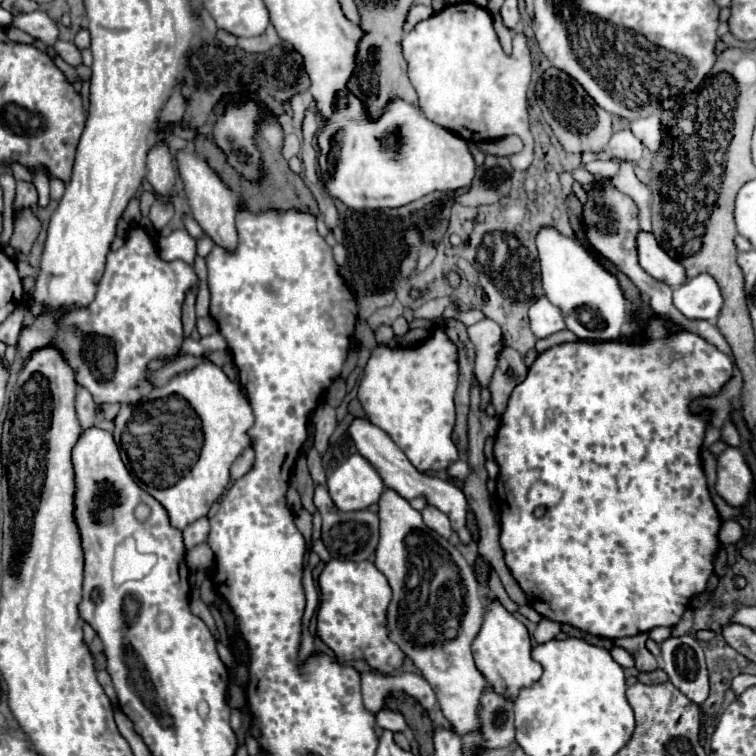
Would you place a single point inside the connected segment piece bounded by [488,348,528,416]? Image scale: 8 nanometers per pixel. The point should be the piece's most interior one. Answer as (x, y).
(510, 370)

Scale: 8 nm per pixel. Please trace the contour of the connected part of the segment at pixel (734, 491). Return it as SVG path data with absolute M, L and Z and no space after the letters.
M728 446L718 454L716 462L716 492L730 506L742 506L748 500L748 494L754 486L750 468L744 462L744 456L738 448Z

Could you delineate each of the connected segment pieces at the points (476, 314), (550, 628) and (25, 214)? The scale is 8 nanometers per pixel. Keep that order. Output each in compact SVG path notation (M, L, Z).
M462 310L462 312L458 312L458 318L460 318L460 322L464 322L466 326L472 326L472 322L480 322L480 320L484 320L486 316L484 316L484 312L480 312L480 310Z
M542 618L540 624L538 624L538 628L536 628L536 632L534 632L534 640L538 644L544 644L544 642L556 638L558 634L560 634L560 624L558 622L552 622L548 618Z
M22 208L22 210L16 210L16 216L14 216L14 234L10 238L10 246L28 254L36 236L40 232L40 222L38 218L32 214L30 208Z

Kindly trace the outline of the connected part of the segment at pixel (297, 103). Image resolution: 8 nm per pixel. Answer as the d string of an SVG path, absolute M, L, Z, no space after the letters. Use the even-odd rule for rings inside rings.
M296 94L290 100L292 120L294 120L294 128L296 130L302 130L302 122L304 122L304 114L306 114L306 104L308 104L308 96L306 94Z

